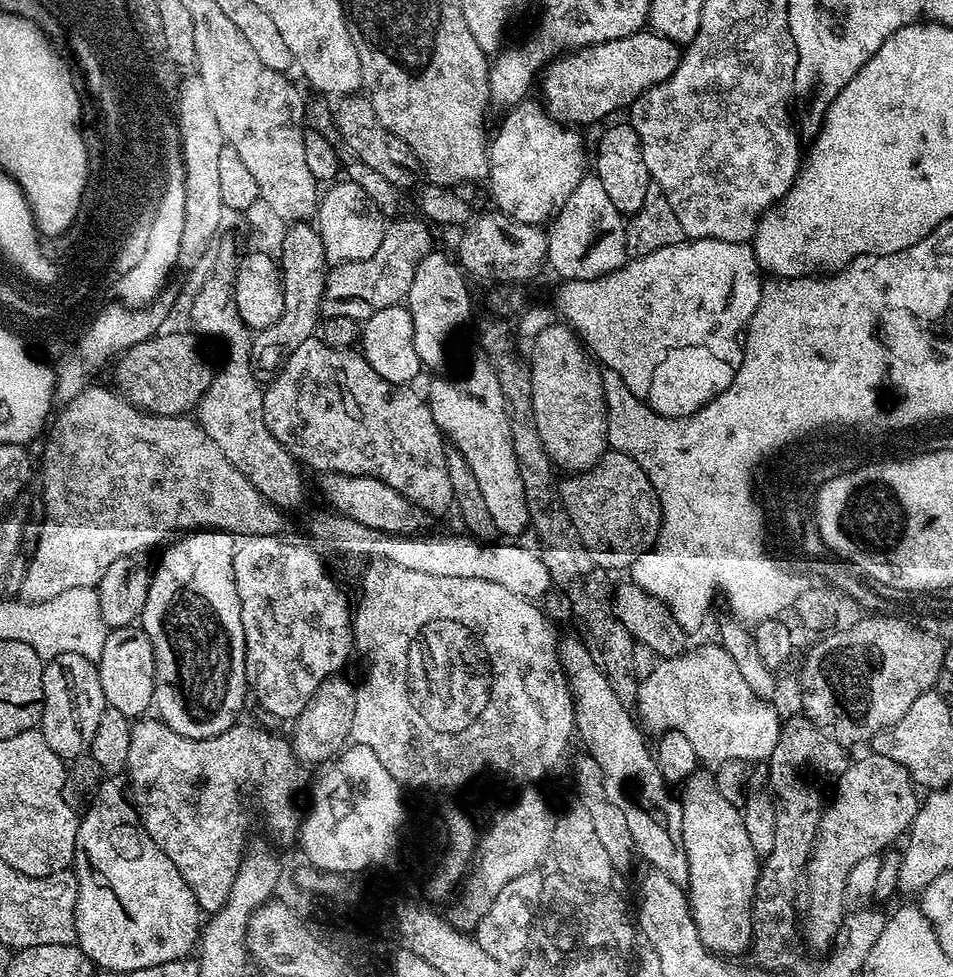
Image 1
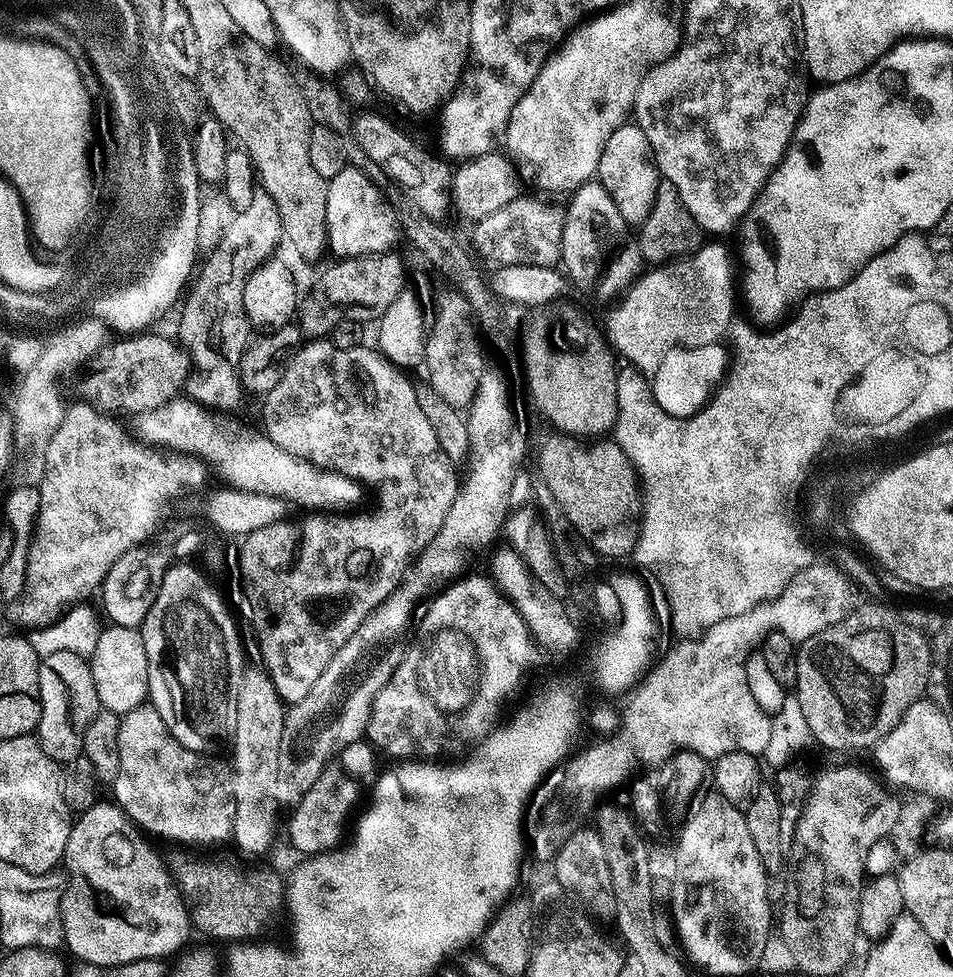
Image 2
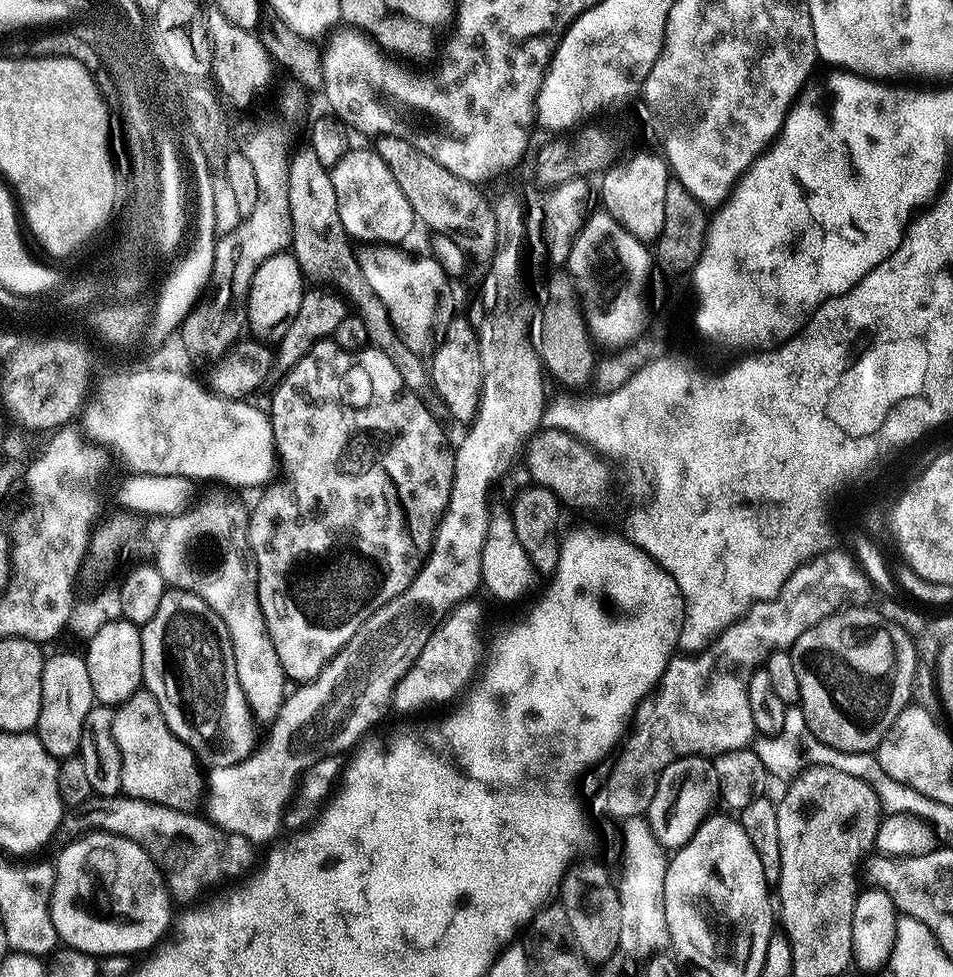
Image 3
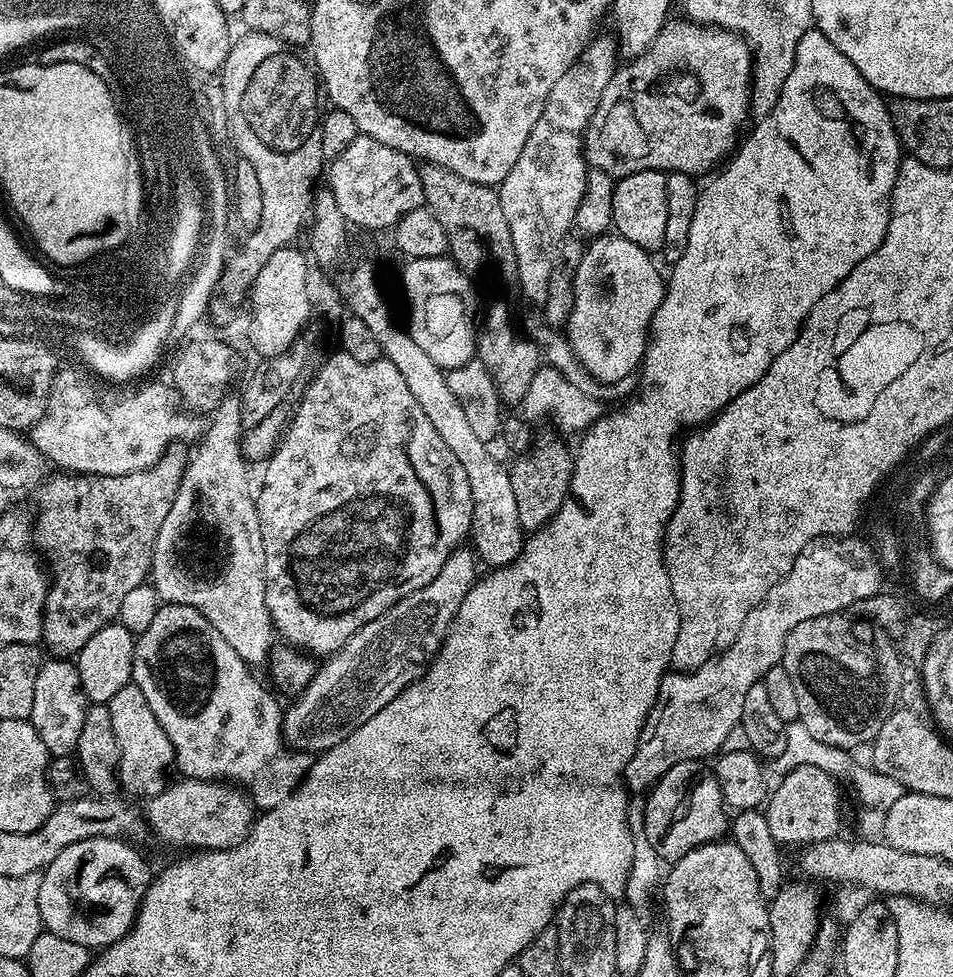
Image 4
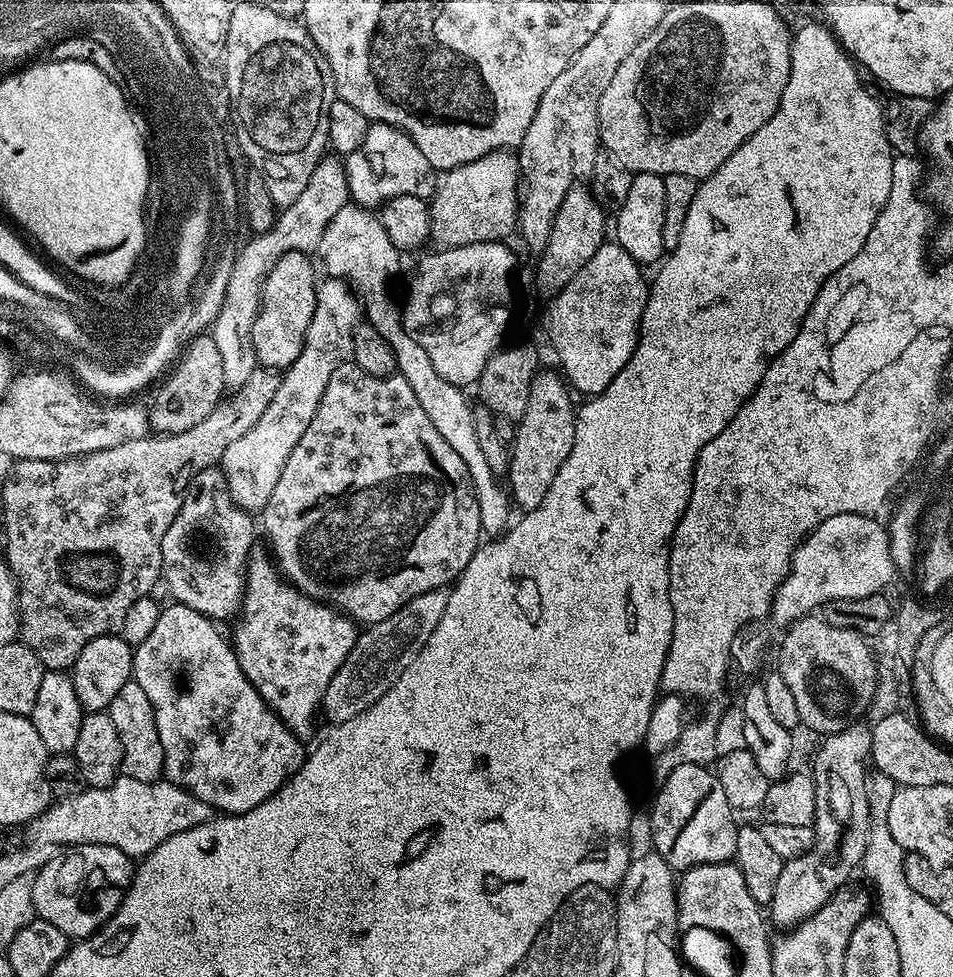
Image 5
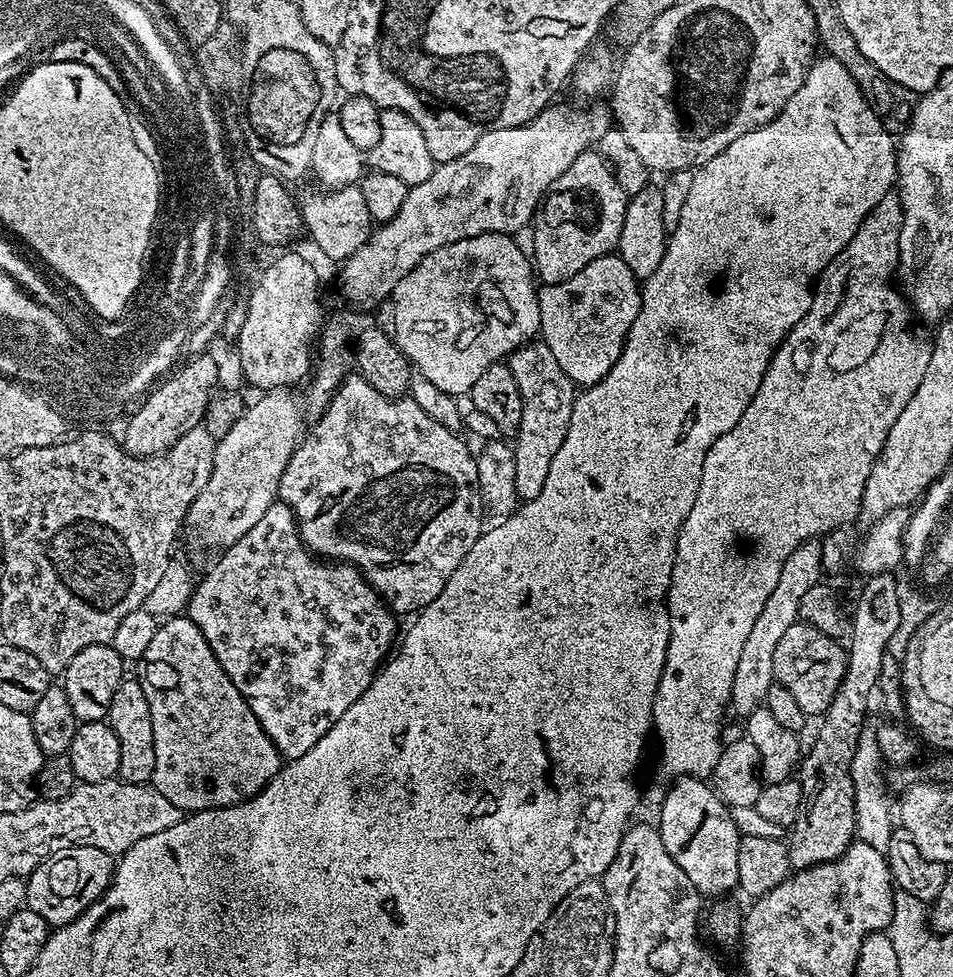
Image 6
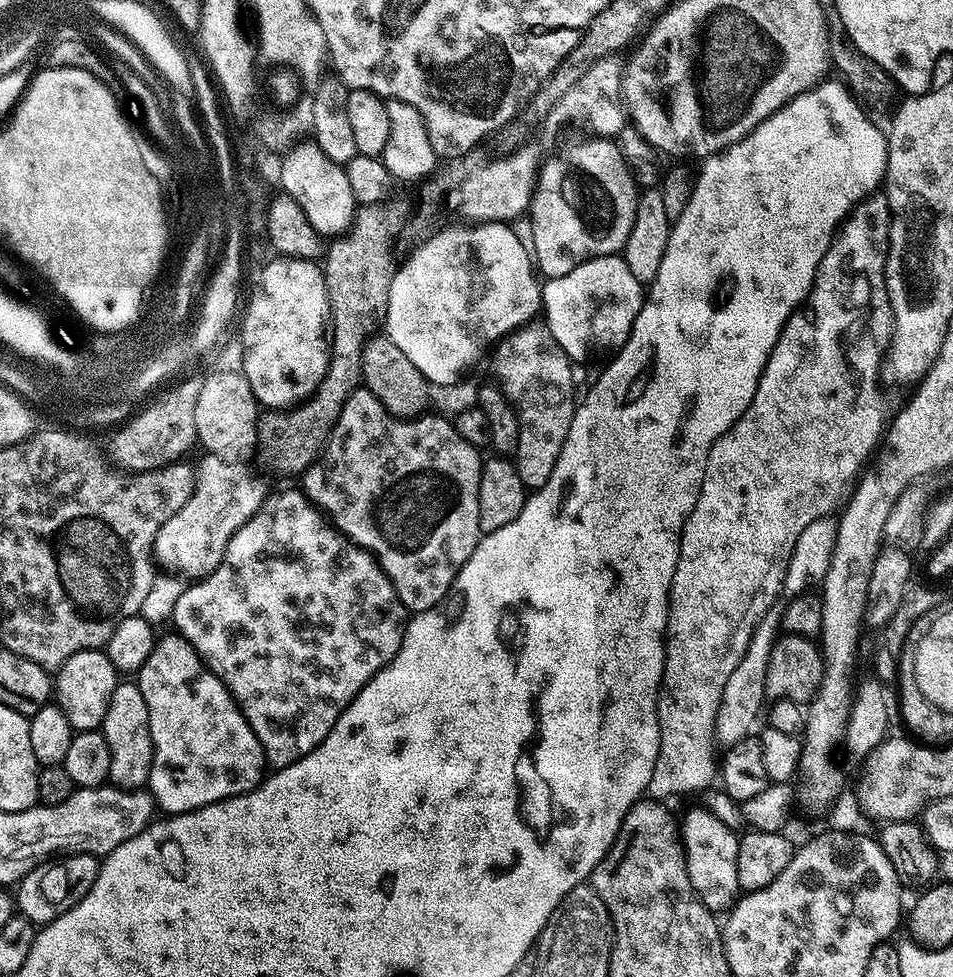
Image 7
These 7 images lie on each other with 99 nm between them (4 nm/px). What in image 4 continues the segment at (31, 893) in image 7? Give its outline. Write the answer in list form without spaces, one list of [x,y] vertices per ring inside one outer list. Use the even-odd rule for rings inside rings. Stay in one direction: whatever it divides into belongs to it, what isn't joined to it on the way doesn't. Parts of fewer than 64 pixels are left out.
[[[95,836],[86,842],[66,846],[66,850],[62,850],[62,854],[50,862],[40,877],[38,890],[38,910],[47,931],[58,934],[58,938],[67,938],[69,942],[78,942],[78,946],[86,946],[89,950],[103,950],[132,929],[140,903],[154,879],[154,872],[148,869],[139,850],[128,844],[131,843],[124,838]]]

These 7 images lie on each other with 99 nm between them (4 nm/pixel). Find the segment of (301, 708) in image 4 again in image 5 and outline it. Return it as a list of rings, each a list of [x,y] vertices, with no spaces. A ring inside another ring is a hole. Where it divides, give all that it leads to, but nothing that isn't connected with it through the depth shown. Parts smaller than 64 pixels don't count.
[[[444,590],[418,594],[418,598],[406,602],[406,606],[390,614],[390,618],[367,625],[357,635],[354,650],[350,650],[338,674],[330,678],[330,686],[326,686],[323,715],[328,715],[331,723],[337,725],[374,706],[374,702],[378,702],[378,698],[382,698],[382,694],[386,694],[386,690],[398,682],[402,670],[406,670],[406,666],[418,658],[422,646],[426,646],[430,634],[434,632],[434,626],[438,626],[438,618],[442,618],[447,601],[448,592]]]

